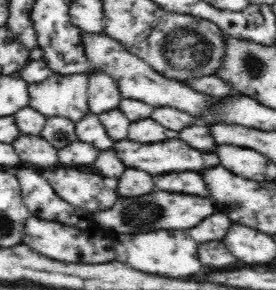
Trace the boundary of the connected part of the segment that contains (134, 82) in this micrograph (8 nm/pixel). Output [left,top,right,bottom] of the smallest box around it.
[82,32,215,118]

